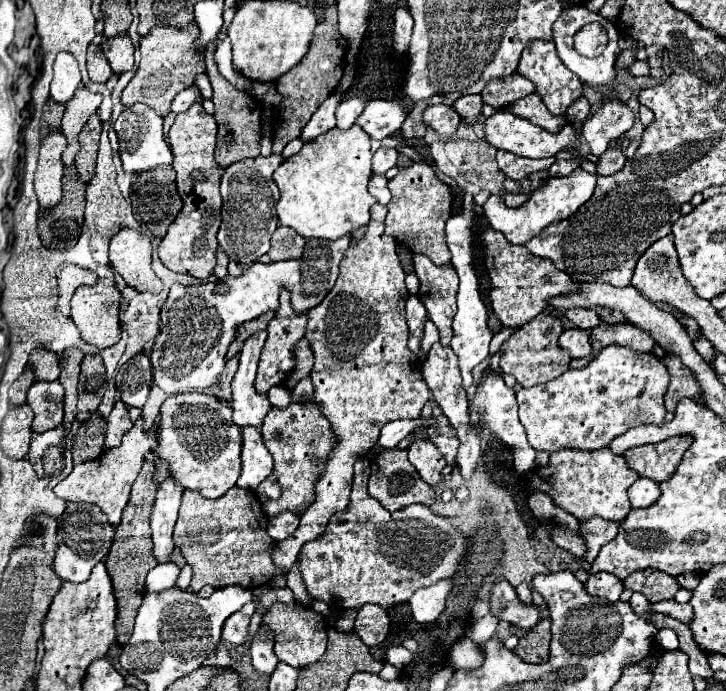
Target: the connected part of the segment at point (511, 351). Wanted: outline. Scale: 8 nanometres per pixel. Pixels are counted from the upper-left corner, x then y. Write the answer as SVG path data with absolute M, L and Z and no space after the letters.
M539 314L529 324L517 328L501 346L501 360L499 368L505 374L515 376L515 380L529 388L535 384L545 384L557 376L561 376L565 370L569 370L571 356L557 346L557 338L561 336L563 326L559 322L559 316L553 314Z

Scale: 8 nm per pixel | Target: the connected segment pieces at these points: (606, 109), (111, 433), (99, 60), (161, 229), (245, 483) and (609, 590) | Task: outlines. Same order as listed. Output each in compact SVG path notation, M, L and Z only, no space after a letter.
M619 100L605 102L581 128L581 134L589 142L595 156L601 156L611 144L615 144L623 132L633 126L633 112Z
M117 400L113 406L113 412L107 418L107 432L105 432L105 448L113 448L117 444L121 444L123 432L127 432L133 426L133 420L129 418L129 410L127 406Z
M91 44L89 50L87 50L87 72L89 72L91 82L95 82L95 84L105 84L109 80L109 76L111 76L109 62L105 60L99 46Z
M157 166L137 176L131 186L131 202L137 222L147 226L157 238L163 238L183 206L175 188L175 170Z
M245 426L243 432L243 472L237 480L239 488L255 490L273 470L273 458L263 446L257 426Z
M597 572L585 582L585 588L593 596L601 596L607 598L609 602L617 602L623 592L623 582L609 572Z

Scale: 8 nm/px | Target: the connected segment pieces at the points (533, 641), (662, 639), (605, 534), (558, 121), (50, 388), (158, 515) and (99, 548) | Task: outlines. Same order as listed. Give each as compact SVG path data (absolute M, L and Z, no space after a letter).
M543 618L541 622L537 622L531 630L527 630L527 634L519 640L517 648L513 650L523 662L531 662L531 664L541 664L547 662L549 658L549 642L551 642L551 632L549 632L549 618Z
M663 628L663 630L657 632L657 642L659 642L661 648L665 648L665 650L677 650L677 648L679 648L677 634L675 634L675 630L669 630L669 628Z
M593 518L581 524L581 536L587 544L587 562L591 562L597 556L601 544L607 544L609 540L613 540L613 536L617 536L617 528L617 522L607 522L601 518Z
M529 94L525 98L519 98L519 100L511 102L509 106L505 106L505 110L529 120L531 124L543 126L547 132L559 132L559 128L565 126L565 122L567 122L565 116L549 114L549 110L545 108L543 100L537 94Z
M55 380L55 382L35 382L27 392L27 404L31 406L31 410L35 414L33 424L31 424L35 434L41 434L41 432L47 432L51 428L61 426L61 420L63 420L63 386L59 384L59 380Z
M163 480L157 490L157 500L151 514L151 530L153 530L153 556L158 563L169 562L169 554L173 552L173 526L177 520L177 510L181 502L183 490L173 484L173 480Z
M69 502L65 512L59 518L59 530L57 530L57 554L55 554L55 572L61 580L71 582L85 582L89 578L89 572L93 566L101 560L105 560L111 542L115 536L113 524L109 524L107 514L97 506L89 502Z

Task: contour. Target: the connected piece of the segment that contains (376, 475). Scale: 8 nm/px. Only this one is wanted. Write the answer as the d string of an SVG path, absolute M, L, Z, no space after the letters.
M391 448L391 450L383 450L381 454L377 454L371 460L371 476L369 476L369 496L377 498L383 508L387 510L399 510L405 508L409 504L425 504L431 506L435 502L435 490L433 486L429 486L427 482L423 482L423 478L419 476L419 472L413 468L413 464L407 460L407 450L399 450L399 448Z

